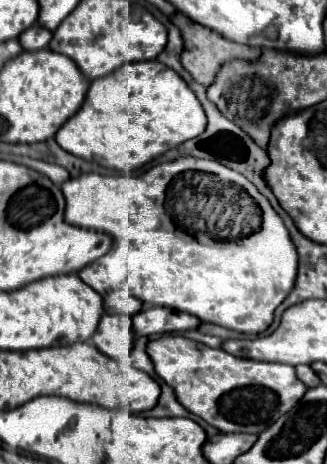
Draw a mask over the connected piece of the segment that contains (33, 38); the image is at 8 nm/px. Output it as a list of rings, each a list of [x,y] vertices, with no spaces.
[[[34,24],[28,30],[24,30],[24,34],[20,34],[18,40],[24,50],[40,50],[40,48],[48,46],[48,42],[52,40],[52,32]]]

